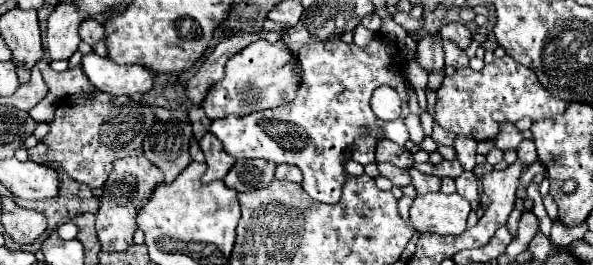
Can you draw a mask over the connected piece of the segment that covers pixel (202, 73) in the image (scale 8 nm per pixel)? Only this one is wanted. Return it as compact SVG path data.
M262 30L260 34L238 34L238 36L230 36L226 40L222 40L210 54L208 58L202 62L202 66L198 68L198 72L188 80L188 98L200 106L206 90L224 76L224 64L228 62L230 56L234 56L236 52L240 52L242 48L246 48L248 44L252 44L254 40L268 40L268 42L276 42L282 36L284 30Z

